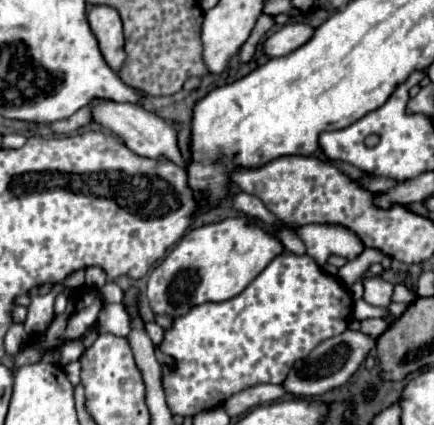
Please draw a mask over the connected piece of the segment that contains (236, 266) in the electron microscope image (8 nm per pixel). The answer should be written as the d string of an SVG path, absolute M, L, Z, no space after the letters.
M227 218L217 224L195 228L185 234L151 272L147 284L151 310L155 314L175 318L187 314L197 304L229 300L237 296L257 274L261 274L283 250L285 248L275 234L263 230L247 218Z

